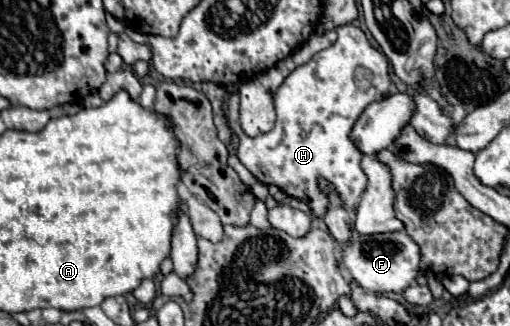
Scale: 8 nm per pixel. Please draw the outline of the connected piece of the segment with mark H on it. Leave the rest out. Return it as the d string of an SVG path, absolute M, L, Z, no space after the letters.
M342 25L336 29L338 33L338 41L332 43L328 49L322 49L320 53L316 53L306 65L296 67L286 81L278 87L276 95L274 95L274 105L276 105L276 127L272 131L268 131L266 135L258 135L258 137L248 137L238 121L238 93L230 95L228 101L228 115L230 115L230 127L236 133L240 145L238 145L238 153L236 157L240 159L240 163L264 185L276 185L280 187L286 195L296 197L304 203L308 203L312 217L324 217L328 211L328 195L318 187L320 179L326 179L328 185L332 185L334 193L342 199L342 205L348 211L356 211L358 209L358 201L360 195L366 189L366 173L360 167L362 161L362 151L352 143L350 139L350 131L356 123L356 119L360 117L360 113L376 99L380 99L382 95L388 93L390 89L390 75L388 75L388 59L374 49L368 43L368 37L364 35L364 31L356 25Z

